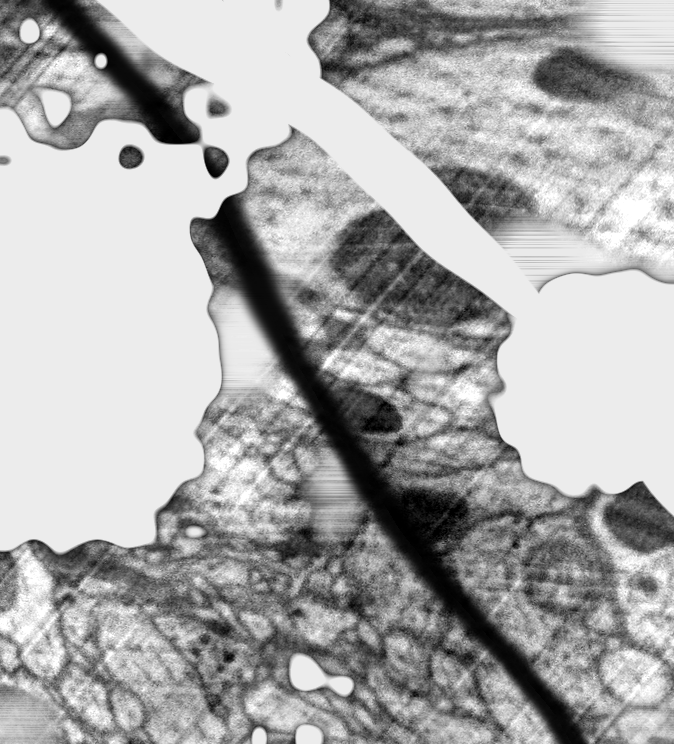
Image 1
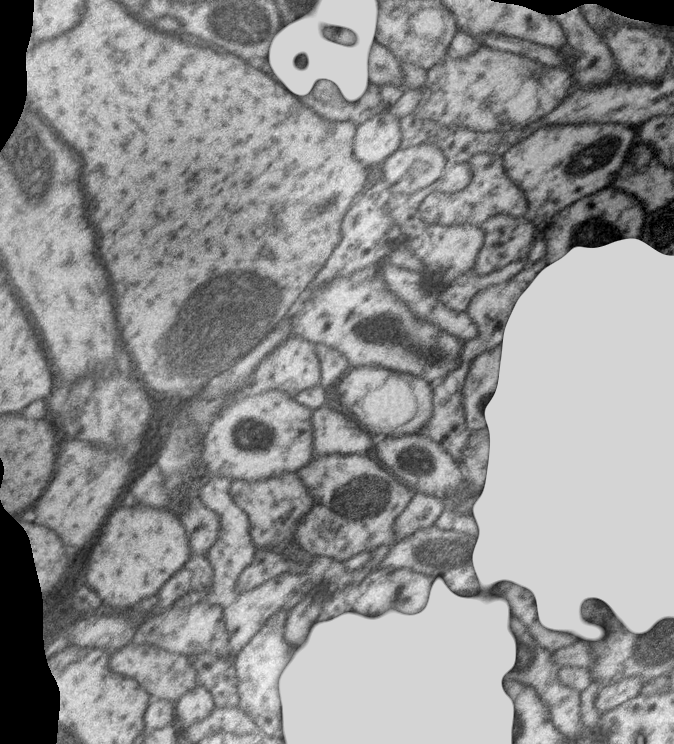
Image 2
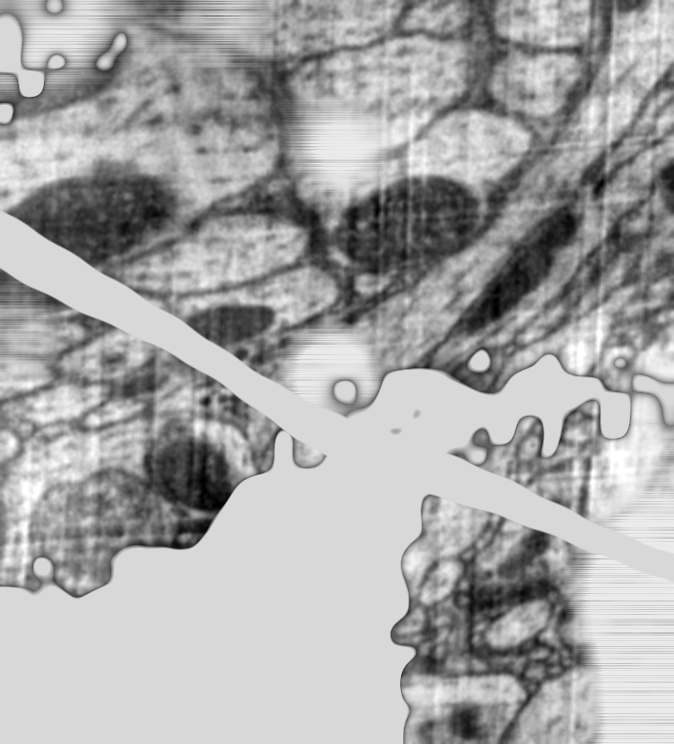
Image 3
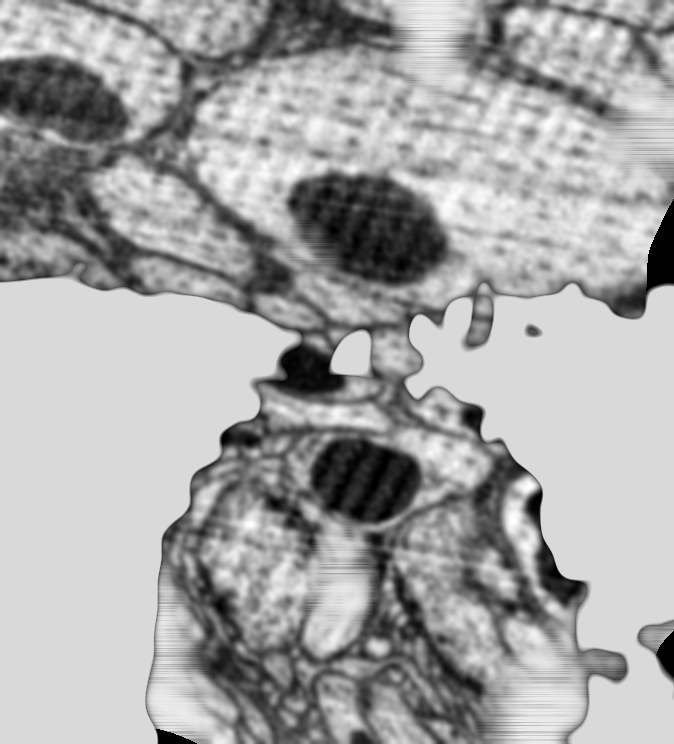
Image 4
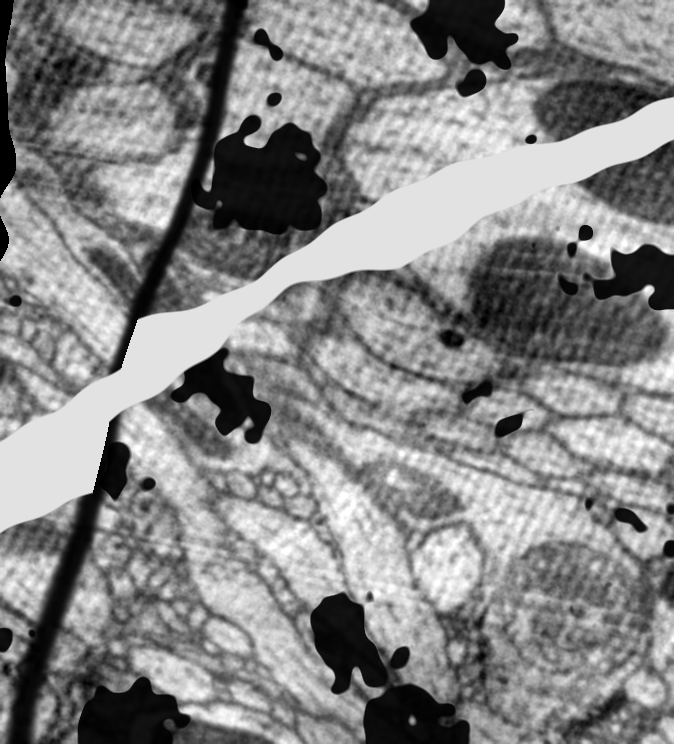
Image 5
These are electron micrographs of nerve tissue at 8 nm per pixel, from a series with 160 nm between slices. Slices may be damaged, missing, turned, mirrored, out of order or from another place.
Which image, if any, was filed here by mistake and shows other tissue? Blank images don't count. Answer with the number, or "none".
2

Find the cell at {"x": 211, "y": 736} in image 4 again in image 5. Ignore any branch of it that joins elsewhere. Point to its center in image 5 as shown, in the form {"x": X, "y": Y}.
{"x": 179, "y": 678}

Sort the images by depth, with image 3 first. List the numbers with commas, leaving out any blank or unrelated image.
3, 5, 1, 4

